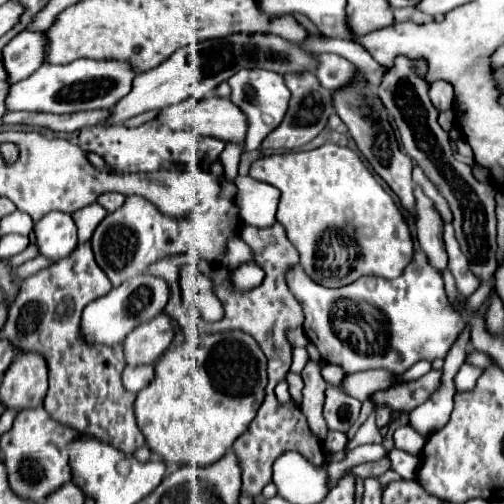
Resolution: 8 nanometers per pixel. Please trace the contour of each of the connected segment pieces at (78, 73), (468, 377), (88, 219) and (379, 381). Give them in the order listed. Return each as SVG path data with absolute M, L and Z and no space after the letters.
M77 59L69 65L47 65L43 63L31 77L11 85L5 107L7 111L39 111L39 113L77 113L91 109L109 109L131 89L131 73L129 65L119 65L117 61L91 61Z
M463 363L461 369L459 369L459 373L455 375L455 389L457 389L457 393L473 389L473 387L475 387L475 381L477 381L477 377L479 377L481 373L483 373L483 371L481 371L479 367L469 365L469 363Z
M91 203L91 205L71 213L71 217L73 217L73 221L75 221L77 229L79 229L79 243L91 239L95 227L103 221L105 215L107 215L107 211L99 203Z
M381 369L379 371L361 371L361 373L345 375L341 389L359 401L365 401L375 391L391 387L391 383L393 383L393 375L389 375L387 371L381 371Z

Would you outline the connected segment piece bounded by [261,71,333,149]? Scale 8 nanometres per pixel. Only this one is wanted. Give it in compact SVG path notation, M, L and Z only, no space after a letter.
M303 71L303 73L285 73L283 79L287 83L287 89L291 91L289 109L287 109L281 125L277 129L273 129L263 139L261 149L297 149L297 147L303 147L323 131L323 127L327 125L329 115L333 113L333 105L329 105L331 91L321 87L315 73L307 73L307 71Z

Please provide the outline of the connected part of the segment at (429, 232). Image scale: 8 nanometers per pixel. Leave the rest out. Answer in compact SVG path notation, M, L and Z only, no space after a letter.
M415 187L415 213L417 213L417 233L421 249L429 257L429 265L435 267L439 273L447 267L447 253L443 245L443 221L439 213L433 209L433 203L429 197L423 195L419 187Z

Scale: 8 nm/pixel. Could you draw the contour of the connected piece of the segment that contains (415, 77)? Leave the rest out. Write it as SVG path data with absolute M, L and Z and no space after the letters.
M399 55L395 59L395 65L389 69L389 73L383 77L383 83L379 87L379 97L385 103L389 115L395 119L403 147L407 155L425 171L425 175L431 179L431 183L439 189L439 193L447 199L451 213L453 213L453 227L455 237L459 241L461 251L469 259L471 271L481 283L489 283L495 277L497 261L495 261L495 249L497 249L497 219L495 219L495 187L491 183L481 183L473 177L471 167L467 163L461 163L455 159L447 133L437 123L439 109L431 103L427 91L429 83L425 81L427 73L427 61L421 59L409 59L405 55Z

